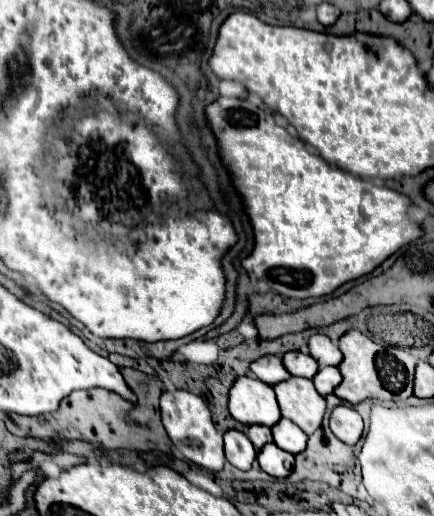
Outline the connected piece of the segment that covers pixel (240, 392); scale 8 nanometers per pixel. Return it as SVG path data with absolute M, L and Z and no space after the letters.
M240 376L230 388L230 414L242 424L274 426L280 420L274 388L254 376Z

